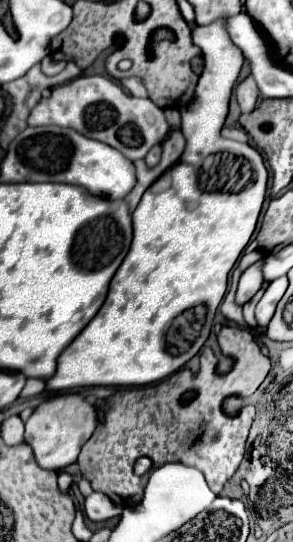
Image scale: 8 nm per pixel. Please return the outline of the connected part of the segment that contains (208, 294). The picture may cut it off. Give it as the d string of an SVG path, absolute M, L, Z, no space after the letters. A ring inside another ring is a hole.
M226 16L218 18L208 26L194 28L192 40L202 50L204 70L200 74L192 102L180 108L180 130L186 136L186 150L178 164L170 168L170 188L164 192L148 190L150 194L146 192L138 208L134 210L134 240L130 252L118 268L116 276L112 278L108 298L96 318L92 318L92 322L76 336L76 340L58 356L58 370L46 382L46 388L50 392L88 386L146 386L160 382L180 370L194 354L198 354L202 344L180 344L186 336L168 334L172 320L184 310L194 308L198 304L212 308L212 314L216 312L220 300L226 294L228 272L232 270L240 252L246 248L250 236L254 234L262 202L266 198L268 170L256 148L220 136L228 114L230 94L244 64L244 56L240 54L240 48L234 46L228 38ZM216 154L220 154L218 160L212 158Z

